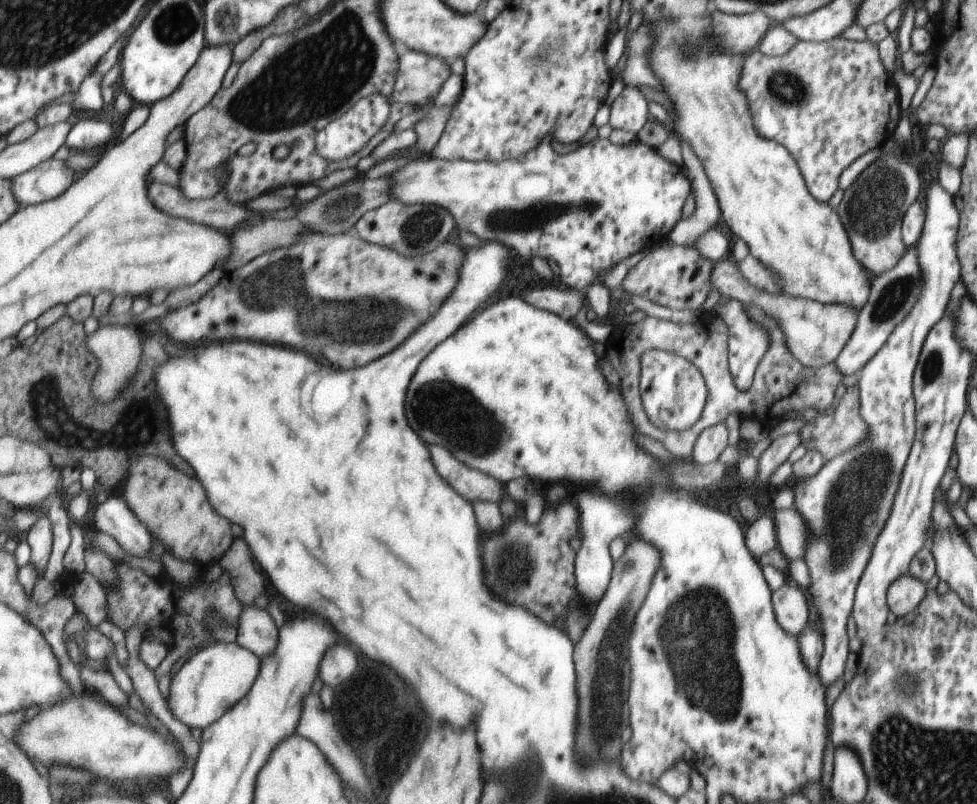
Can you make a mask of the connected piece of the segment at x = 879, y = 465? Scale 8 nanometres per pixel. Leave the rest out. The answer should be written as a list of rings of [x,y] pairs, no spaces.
[[[938,181],[932,182],[926,190],[927,211],[923,231],[916,245],[919,249],[919,264],[923,268],[924,290],[920,292],[920,300],[912,308],[908,318],[896,327],[887,344],[878,352],[859,372],[859,392],[862,397],[862,415],[867,421],[870,434],[850,451],[836,456],[832,460],[825,461],[824,466],[816,476],[800,479],[790,485],[794,492],[794,510],[807,520],[810,528],[810,540],[808,540],[807,554],[804,562],[810,570],[810,588],[808,593],[812,596],[812,603],[817,608],[820,622],[819,627],[824,639],[824,650],[822,662],[819,664],[818,672],[823,684],[832,686],[836,680],[840,680],[846,668],[848,660],[848,636],[846,636],[846,618],[852,610],[854,592],[858,590],[859,580],[871,560],[872,551],[879,540],[887,520],[894,508],[896,495],[902,482],[903,471],[906,470],[907,459],[910,458],[911,448],[915,444],[916,435],[914,432],[914,399],[912,394],[912,376],[915,376],[914,368],[918,368],[918,358],[922,358],[920,348],[924,344],[924,338],[931,334],[932,328],[940,322],[952,288],[960,280],[959,256],[956,256],[956,232],[958,232],[958,211],[954,208],[955,200],[940,186]]]

